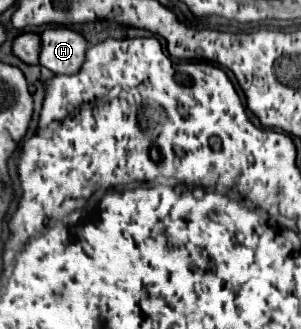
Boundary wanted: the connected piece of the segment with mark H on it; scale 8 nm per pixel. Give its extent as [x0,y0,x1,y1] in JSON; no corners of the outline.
[40,28,88,74]

